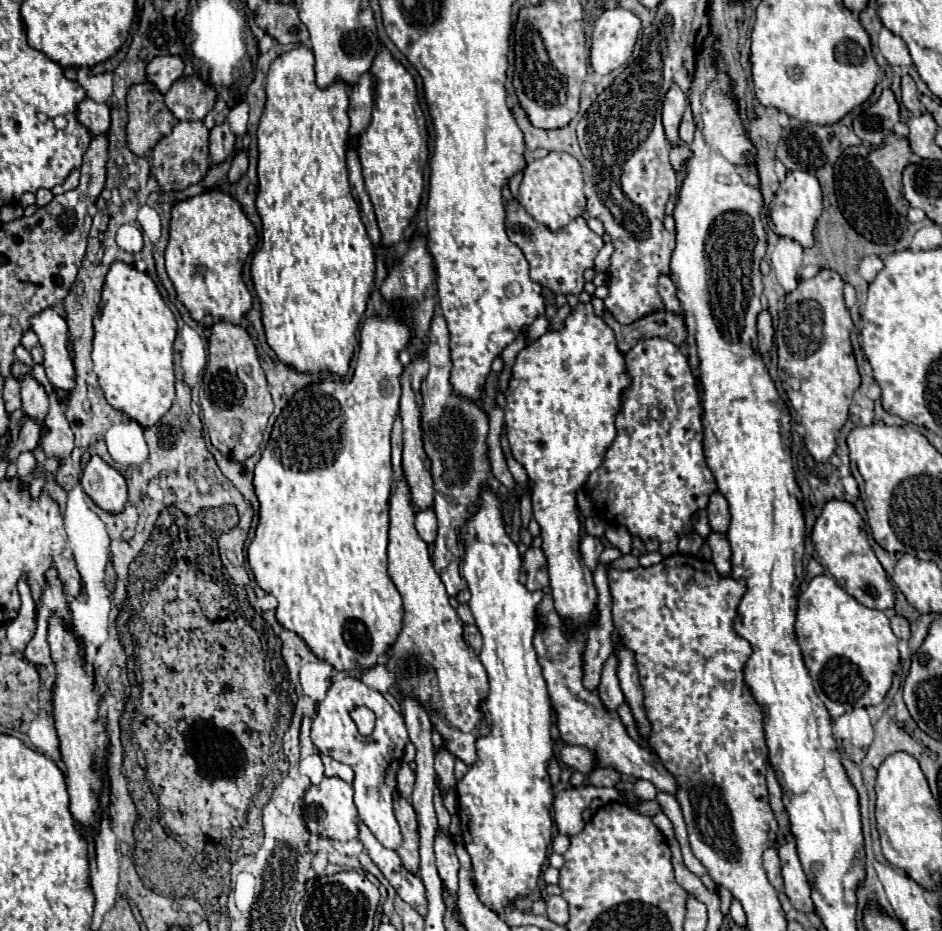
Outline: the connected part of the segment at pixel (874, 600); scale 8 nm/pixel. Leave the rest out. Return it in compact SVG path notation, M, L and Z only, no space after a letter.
M839 500L827 502L821 516L817 518L813 526L811 540L821 558L819 560L821 566L829 570L833 578L837 580L837 584L847 594L851 594L857 602L861 602L867 608L877 608L877 610L889 610L895 606L895 590L891 582L887 580L887 574L883 566L879 564L875 552L871 550L867 542L862 517L849 502L839 502Z

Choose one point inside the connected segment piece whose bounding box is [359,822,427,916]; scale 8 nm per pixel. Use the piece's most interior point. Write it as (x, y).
(408, 886)

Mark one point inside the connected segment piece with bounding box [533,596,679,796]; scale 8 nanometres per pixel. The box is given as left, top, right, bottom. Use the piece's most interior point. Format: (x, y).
(581, 720)

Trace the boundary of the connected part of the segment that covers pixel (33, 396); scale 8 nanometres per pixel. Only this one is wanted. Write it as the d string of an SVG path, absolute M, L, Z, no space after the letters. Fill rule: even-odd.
M27 374L21 380L21 400L23 400L23 414L25 418L33 418L39 424L45 422L45 416L49 412L49 396L45 392L45 388L31 376Z

